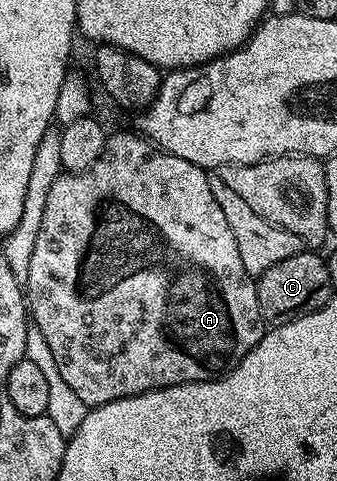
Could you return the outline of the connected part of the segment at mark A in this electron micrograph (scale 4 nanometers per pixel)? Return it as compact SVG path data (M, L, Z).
M139 132L116 133L107 138L104 142L104 150L100 158L92 164L89 169L83 169L81 173L61 172L58 179L54 179L54 187L50 187L50 195L46 195L46 211L42 211L42 227L38 227L38 240L34 242L34 255L30 255L30 271L26 282L26 304L30 314L31 324L38 331L42 331L46 344L50 346L50 351L54 351L54 363L58 363L58 375L62 375L62 380L74 390L74 395L82 399L89 407L105 405L118 399L133 397L139 393L148 393L152 389L165 389L171 385L185 385L195 381L210 381L213 377L219 377L228 372L233 365L243 359L248 352L264 338L266 332L266 322L258 307L258 295L256 294L256 281L242 267L242 255L238 255L238 243L234 239L234 231L230 231L230 223L226 223L226 215L222 215L222 207L218 199L214 199L214 191L210 191L208 173L200 165L190 163L186 159L178 159L178 155L170 155L165 149L160 149L153 145L147 137Z

